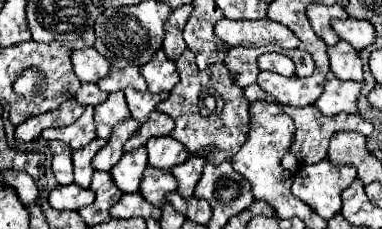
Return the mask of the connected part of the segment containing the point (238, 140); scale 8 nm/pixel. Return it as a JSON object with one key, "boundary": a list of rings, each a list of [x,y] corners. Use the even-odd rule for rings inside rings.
{"boundary":[[[186,49],[178,61],[176,61],[178,73],[180,73],[180,83],[170,91],[168,99],[158,103],[158,111],[168,113],[174,121],[176,127],[172,129],[170,137],[178,139],[190,153],[196,153],[200,147],[214,147],[214,151],[206,157],[206,161],[212,163],[222,163],[222,161],[230,161],[238,149],[244,145],[246,135],[250,131],[250,113],[248,113],[248,99],[244,97],[242,87],[238,87],[230,75],[224,63],[216,63],[214,67],[206,67],[204,71],[198,69],[198,65],[194,63],[194,53],[190,49]],[[208,87],[214,87],[222,99],[224,99],[224,109],[220,115],[210,115],[210,117],[202,117],[200,109],[198,109],[198,101],[200,97],[208,91]]]}

